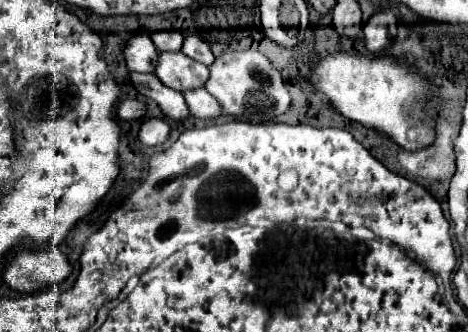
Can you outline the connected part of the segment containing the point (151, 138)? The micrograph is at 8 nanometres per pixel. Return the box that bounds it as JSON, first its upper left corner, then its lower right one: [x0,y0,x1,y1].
[138,118,170,146]

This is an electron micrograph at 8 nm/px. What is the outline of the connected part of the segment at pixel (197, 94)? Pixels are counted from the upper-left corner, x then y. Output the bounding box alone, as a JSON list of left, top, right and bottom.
[184,88,222,118]

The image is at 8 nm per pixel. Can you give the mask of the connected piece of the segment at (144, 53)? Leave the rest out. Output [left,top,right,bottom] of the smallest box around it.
[124,34,156,72]

